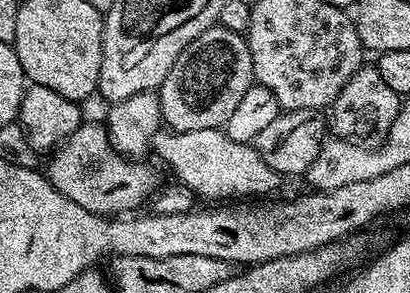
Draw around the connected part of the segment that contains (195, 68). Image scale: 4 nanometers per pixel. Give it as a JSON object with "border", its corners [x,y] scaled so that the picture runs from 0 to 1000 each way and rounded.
{"border":[[[539,89],[498,102],[429,198],[385,314],[402,433],[427,451],[541,437],[617,283],[615,191],[598,119]]]}

